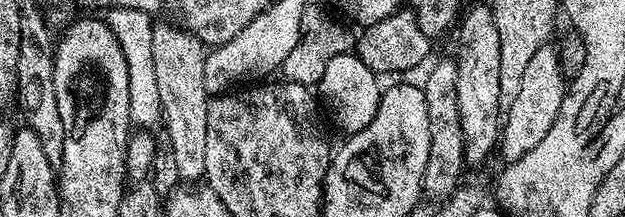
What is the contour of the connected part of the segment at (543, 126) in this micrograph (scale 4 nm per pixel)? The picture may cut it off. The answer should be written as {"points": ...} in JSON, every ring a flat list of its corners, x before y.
{"points":[[546,43,535,51,535,56,527,62,527,68,523,71,523,80,519,96,515,103,507,107,501,126,499,138,499,153,505,156,506,162,515,159,523,159,527,151,535,151,538,143,551,131,551,123,559,115,559,107,565,98,567,79,561,74,559,67,559,55,552,44]]}

